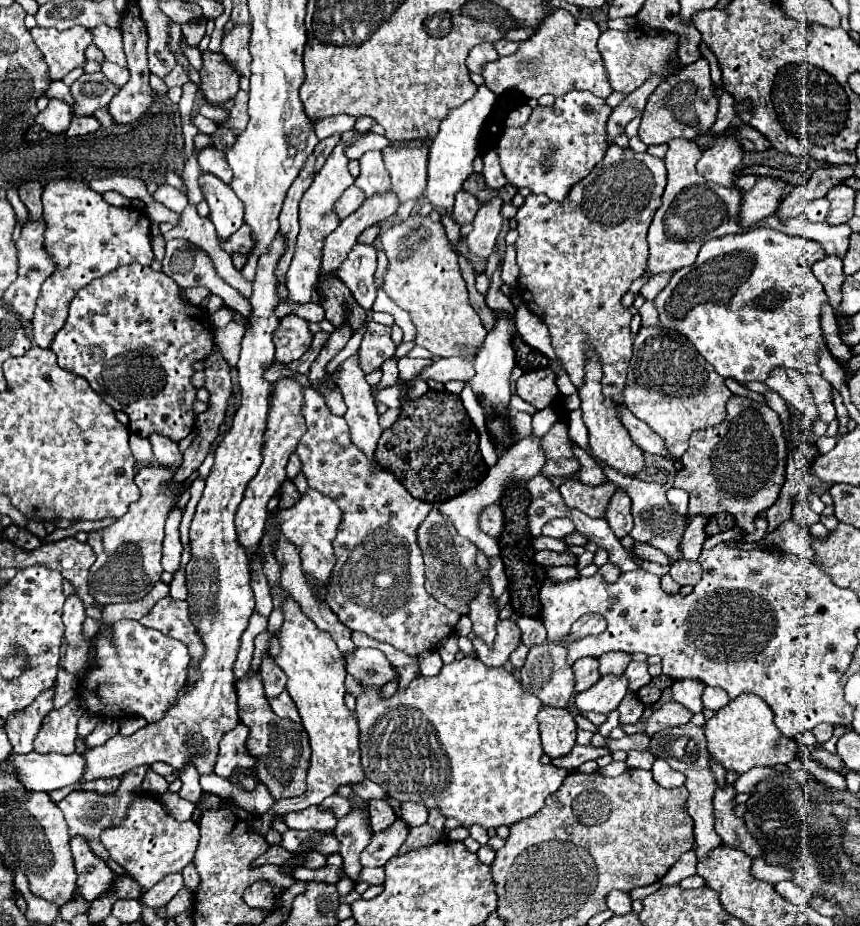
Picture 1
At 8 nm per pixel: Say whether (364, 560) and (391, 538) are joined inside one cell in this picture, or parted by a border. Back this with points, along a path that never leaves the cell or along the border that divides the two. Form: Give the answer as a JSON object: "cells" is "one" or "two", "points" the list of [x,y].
{"cells":"one","points":[[378,547]]}

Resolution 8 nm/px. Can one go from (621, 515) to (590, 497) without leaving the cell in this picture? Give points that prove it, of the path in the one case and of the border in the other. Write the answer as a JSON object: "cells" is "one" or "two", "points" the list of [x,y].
{"cells":"two","points":[[603,519],[603,516],[605,515],[605,512],[608,509],[609,500],[612,499],[612,497],[615,495],[618,489]]}

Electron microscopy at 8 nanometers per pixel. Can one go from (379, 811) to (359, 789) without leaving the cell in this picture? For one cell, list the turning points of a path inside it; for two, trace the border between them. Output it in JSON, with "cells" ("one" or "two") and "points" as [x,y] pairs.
{"cells":"two","points":[[368,802],[369,800],[386,799],[388,800],[388,803],[390,804],[390,806],[392,806],[394,811],[398,812]]}

